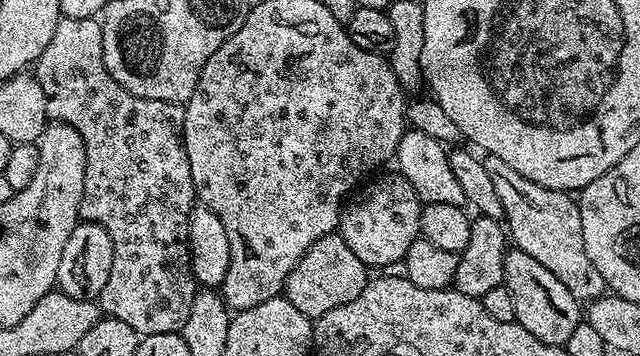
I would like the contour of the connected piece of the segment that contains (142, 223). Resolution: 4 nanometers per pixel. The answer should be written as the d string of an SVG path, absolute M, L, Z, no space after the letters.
M96 17L61 18L58 29L54 29L54 37L50 37L50 45L42 49L39 59L34 64L34 74L42 85L42 93L46 97L46 113L49 120L71 125L82 137L82 145L86 149L86 179L80 206L81 220L102 225L102 229L110 233L110 241L114 245L114 265L110 265L110 277L106 280L106 289L102 289L98 300L101 312L107 318L126 321L126 325L130 325L130 329L134 329L141 337L154 333L180 331L184 326L184 319L190 317L190 305L198 290L198 284L192 278L192 256L188 254L188 215L192 212L197 198L194 181L190 177L190 161L186 157L184 148L184 107L170 101L143 99L130 93L122 85L118 85L118 81L114 81L114 77L106 69L102 49L102 22Z

